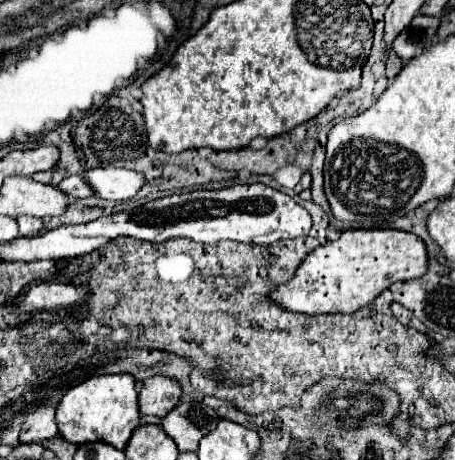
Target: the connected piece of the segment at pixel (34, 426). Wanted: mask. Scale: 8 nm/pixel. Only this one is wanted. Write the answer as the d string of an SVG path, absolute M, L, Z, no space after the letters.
M45 406L25 420L21 432L19 432L19 444L29 442L45 442L57 436L57 424L55 424L55 408Z

